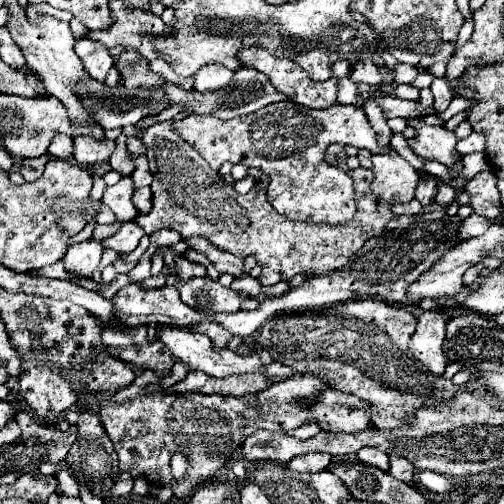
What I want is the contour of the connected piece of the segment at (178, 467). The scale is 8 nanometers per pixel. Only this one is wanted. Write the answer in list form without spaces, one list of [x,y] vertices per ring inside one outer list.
[[[175,454],[173,460],[171,460],[171,468],[173,468],[175,480],[179,480],[185,474],[185,470],[187,470],[187,458],[183,454]]]

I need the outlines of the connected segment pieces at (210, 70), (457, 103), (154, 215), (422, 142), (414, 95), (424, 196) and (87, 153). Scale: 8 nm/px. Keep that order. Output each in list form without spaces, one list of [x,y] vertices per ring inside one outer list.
[[[205,64],[195,74],[193,88],[199,92],[215,92],[233,80],[233,72],[219,64]]]
[[[455,98],[451,104],[449,104],[449,108],[445,110],[445,112],[441,112],[441,114],[437,114],[441,120],[449,120],[451,116],[455,116],[455,114],[459,114],[459,112],[463,112],[463,110],[469,110],[473,106],[473,100],[463,100],[463,98]]]
[[[161,122],[147,128],[141,136],[147,146],[147,158],[153,172],[153,208],[149,214],[140,214],[135,222],[153,234],[161,228],[173,228],[183,238],[203,236],[215,246],[229,250],[231,254],[245,258],[255,256],[261,266],[259,282],[263,286],[277,284],[279,280],[291,280],[297,274],[313,272],[315,276],[329,274],[343,268],[349,258],[373,236],[385,232],[385,224],[393,218],[391,206],[385,200],[373,196],[371,182],[373,172],[367,168],[347,168],[343,162],[347,158],[343,146],[331,144],[325,152],[325,162],[345,170],[353,178],[357,212],[347,224],[309,224],[291,222],[269,204],[263,190],[251,188],[247,194],[239,194],[231,184],[227,184],[219,172],[211,170],[205,160],[171,128],[173,122]]]
[[[407,118],[407,126],[415,128],[413,150],[415,154],[445,164],[455,174],[461,172],[461,162],[455,160],[455,134],[445,126],[429,126],[419,118]]]
[[[399,84],[395,90],[395,96],[405,98],[405,100],[419,100],[419,88],[409,86],[409,84]]]
[[[421,176],[421,178],[419,178],[419,184],[417,184],[417,194],[415,194],[415,198],[417,198],[423,206],[431,204],[433,198],[435,198],[435,194],[437,194],[437,186],[439,186],[439,180],[437,180],[437,178],[433,178],[433,176]]]
[[[75,136],[75,150],[73,150],[73,158],[77,164],[97,164],[97,162],[105,162],[109,160],[109,156],[115,150],[115,142],[113,140],[93,140],[89,136]]]

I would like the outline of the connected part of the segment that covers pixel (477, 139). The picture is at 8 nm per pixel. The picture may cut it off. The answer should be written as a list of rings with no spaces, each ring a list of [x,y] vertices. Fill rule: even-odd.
[[[473,132],[469,138],[457,142],[457,152],[471,154],[471,152],[483,152],[485,150],[485,136]]]

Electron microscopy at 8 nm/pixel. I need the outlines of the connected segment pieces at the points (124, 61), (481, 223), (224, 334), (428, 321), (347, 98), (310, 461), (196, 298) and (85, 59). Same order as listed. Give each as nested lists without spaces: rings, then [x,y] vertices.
[[[123,50],[117,58],[115,64],[121,72],[121,84],[125,88],[139,88],[139,86],[151,86],[163,82],[159,74],[153,74],[149,70],[149,64],[143,56],[139,56],[135,50]]]
[[[471,214],[469,218],[465,218],[465,220],[461,222],[461,238],[465,240],[465,238],[471,238],[471,236],[479,236],[479,234],[483,234],[487,228],[489,228],[489,222],[487,222],[483,216]]]
[[[201,322],[201,324],[197,324],[195,328],[197,328],[199,332],[203,332],[203,334],[207,334],[207,336],[213,340],[213,344],[215,344],[217,348],[225,348],[227,342],[231,340],[231,334],[229,334],[225,328],[221,328],[219,324]]]
[[[425,310],[419,316],[417,330],[409,340],[409,350],[433,376],[441,376],[447,366],[443,340],[445,340],[443,314],[439,310]]]
[[[341,76],[337,80],[339,92],[337,92],[337,102],[341,104],[357,104],[357,84],[349,76]]]
[[[309,453],[303,456],[293,458],[288,468],[297,473],[317,473],[329,466],[332,455],[329,453]]]
[[[171,272],[167,276],[167,284],[175,286],[181,292],[181,300],[189,304],[195,310],[203,312],[237,312],[241,306],[241,296],[233,292],[231,288],[221,286],[219,282],[205,278],[193,278],[183,282],[177,272]]]
[[[81,38],[75,44],[75,52],[81,58],[85,70],[95,80],[103,82],[107,72],[109,72],[109,68],[113,66],[113,58],[111,58],[109,50],[101,42],[95,42],[95,40],[89,40],[89,38]]]

